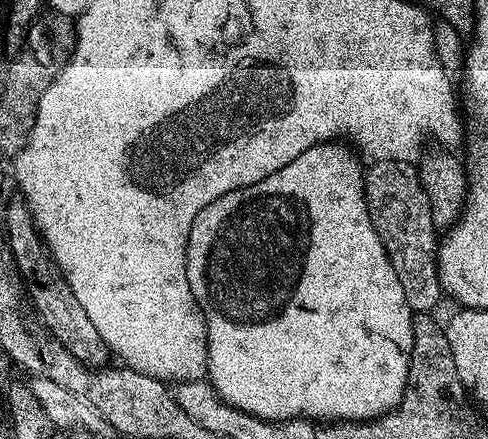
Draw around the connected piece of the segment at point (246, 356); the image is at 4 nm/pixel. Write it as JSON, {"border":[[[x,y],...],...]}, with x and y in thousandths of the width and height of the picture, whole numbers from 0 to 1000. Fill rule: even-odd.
{"border":[[[707,326],[650,328],[623,342],[615,360],[598,360],[598,369],[582,378],[582,387],[566,387],[566,396],[549,396],[541,415],[525,415],[516,424],[500,424],[492,433],[475,433],[443,451],[443,460],[418,469],[402,506],[393,506],[381,563],[381,622],[385,651],[393,651],[393,670],[402,679],[406,702],[418,715],[422,736],[422,786],[426,788],[422,856],[430,877],[447,891],[447,904],[477,929],[500,934],[547,961],[621,952],[633,952],[643,961],[711,957],[740,961],[766,957],[789,938],[801,938],[824,913],[844,806],[848,768],[844,733],[850,713],[840,708],[836,688],[828,681],[820,633],[811,633],[811,615],[803,615],[803,597],[795,597],[787,551],[779,551],[779,533],[770,533],[762,515],[762,497],[754,487],[750,467],[746,383],[744,376],[734,376],[732,362],[736,364],[736,358]]]}

